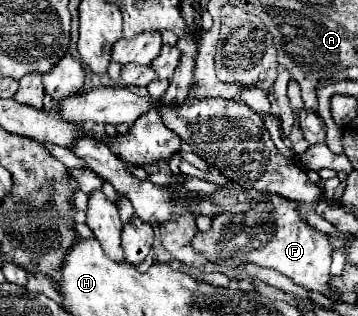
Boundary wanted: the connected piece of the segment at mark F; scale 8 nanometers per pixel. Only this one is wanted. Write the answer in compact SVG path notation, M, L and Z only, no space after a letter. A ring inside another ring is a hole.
M262 193L260 197L242 205L238 213L222 213L214 217L210 231L198 233L192 239L192 245L216 265L236 267L250 261L260 267L276 269L290 277L296 285L334 299L334 291L328 291L334 245L326 233L314 229L302 219L296 201Z

